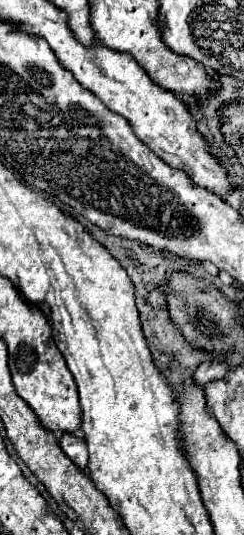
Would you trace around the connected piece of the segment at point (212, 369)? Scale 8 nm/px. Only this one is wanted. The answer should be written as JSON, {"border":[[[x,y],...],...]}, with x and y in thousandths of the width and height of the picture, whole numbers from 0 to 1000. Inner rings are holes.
{"border":[[[844,675],[844,679],[828,679],[803,690],[803,697],[795,697],[795,720],[836,723],[844,716],[861,716],[877,708],[910,708],[926,701],[926,693],[934,693],[926,679],[861,679],[861,675]]]}

